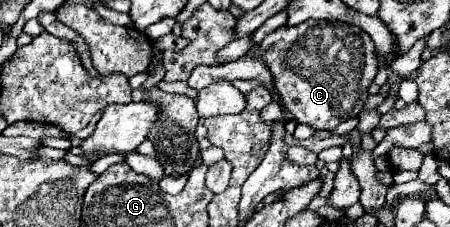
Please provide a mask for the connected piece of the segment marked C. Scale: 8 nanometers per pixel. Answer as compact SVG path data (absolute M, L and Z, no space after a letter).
M307 20L291 28L281 26L259 44L259 56L273 74L273 84L281 96L283 106L299 124L309 124L317 130L335 130L341 122L357 118L369 96L367 88L377 74L377 52L371 38L361 32L361 28L343 22Z

